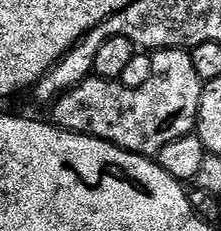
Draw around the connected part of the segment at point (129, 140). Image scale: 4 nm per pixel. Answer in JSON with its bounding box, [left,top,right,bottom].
[52,49,203,151]

